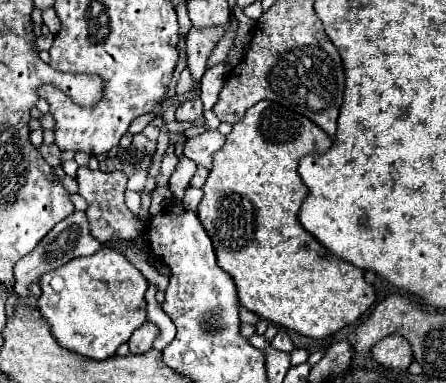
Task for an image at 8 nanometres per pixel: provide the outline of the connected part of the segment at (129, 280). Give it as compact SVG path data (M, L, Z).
M101 248L93 256L75 258L41 278L39 310L57 342L81 356L105 360L147 320L145 276L117 250Z

